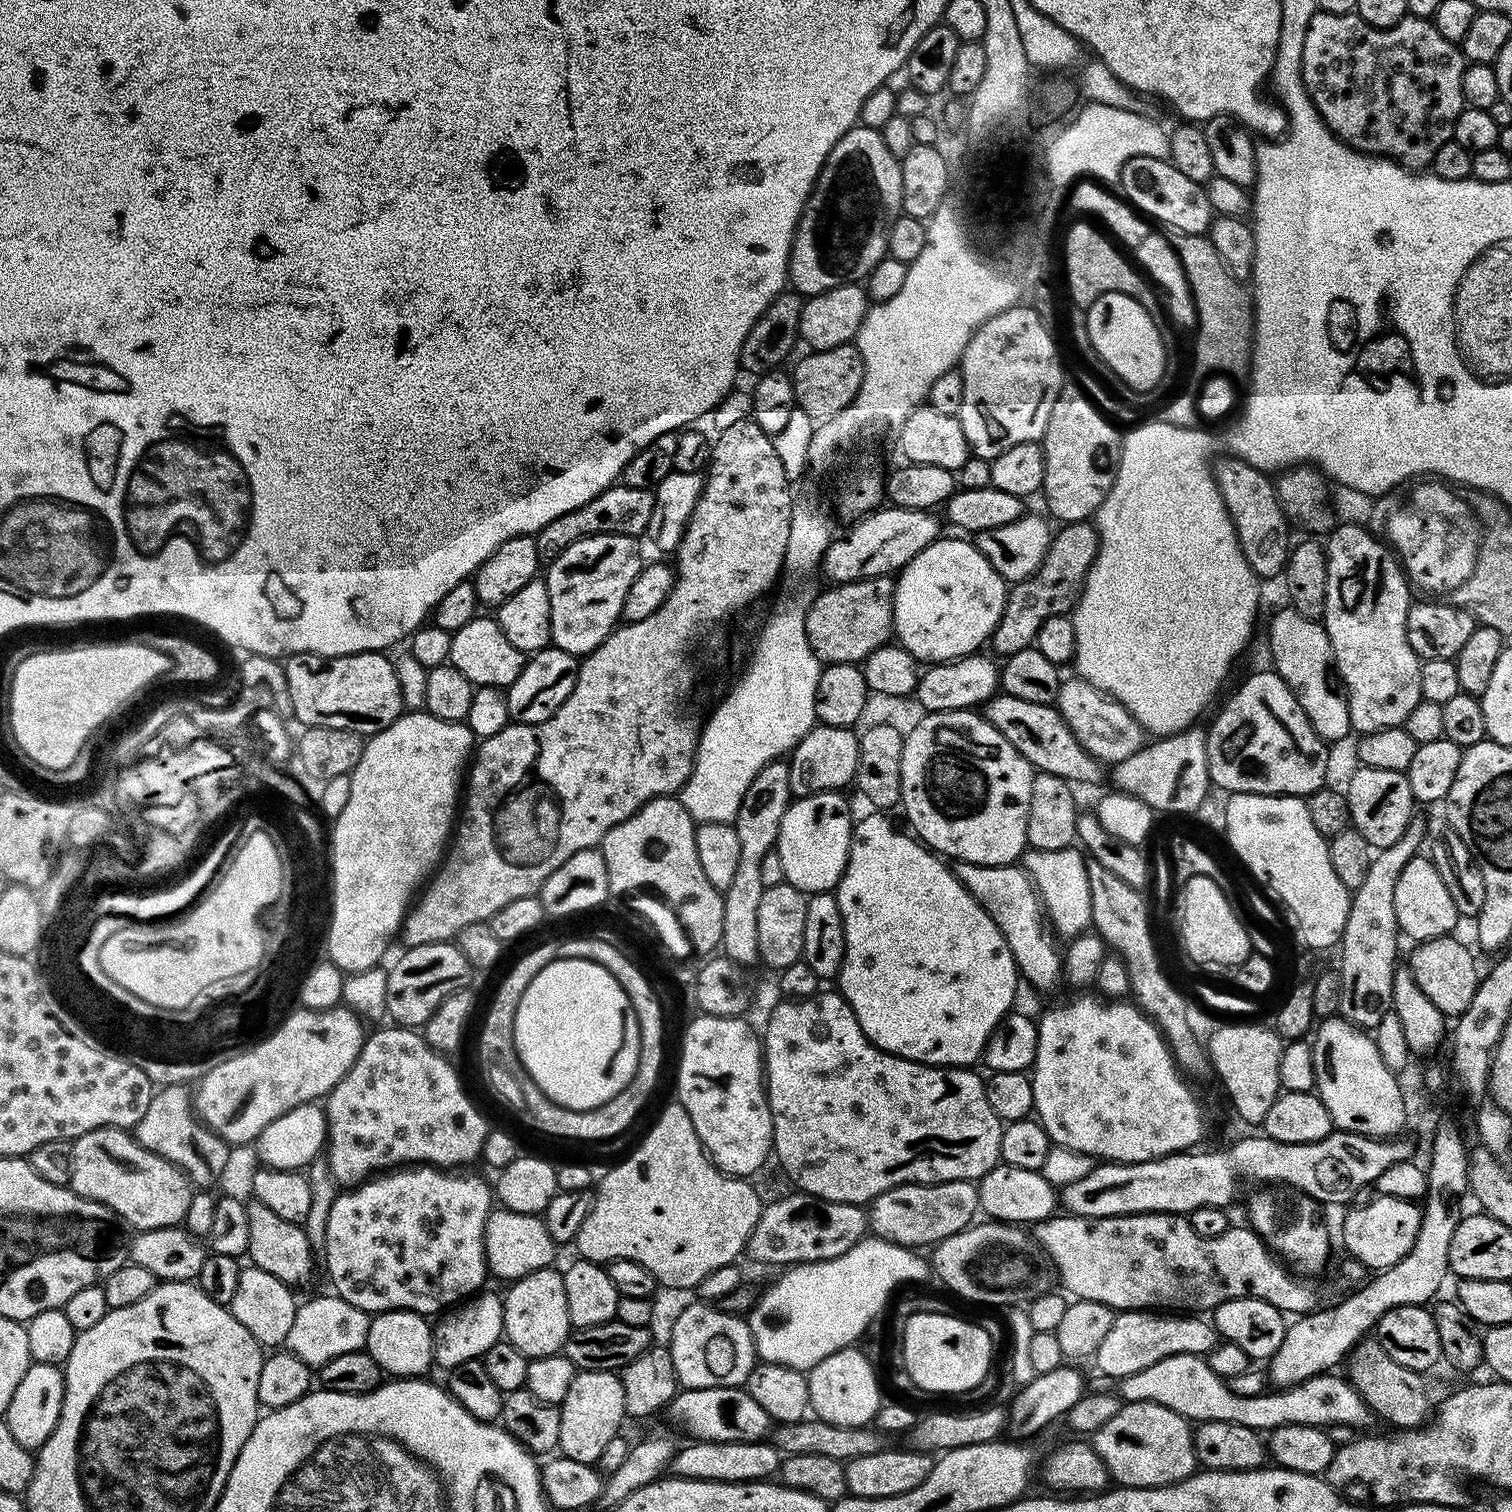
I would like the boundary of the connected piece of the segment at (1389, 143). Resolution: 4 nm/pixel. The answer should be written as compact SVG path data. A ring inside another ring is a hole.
M1318 10L1314 14L1314 18L1310 18L1310 26L1306 26L1306 40L1302 45L1301 76L1304 79L1304 88L1311 96L1312 104L1320 111L1320 117L1324 119L1324 124L1328 129L1351 148L1394 160L1409 170L1427 169L1432 163L1434 154L1438 151L1438 146L1442 146L1442 142L1452 139L1454 122L1460 111L1466 107L1462 94L1462 74L1465 67L1464 53L1460 51L1457 45L1451 44L1446 38L1442 38L1442 34L1438 34L1438 30L1433 26L1431 19L1420 20L1417 16L1410 15L1405 16L1403 20L1389 28L1375 28L1366 23L1362 17L1350 12L1330 14Z

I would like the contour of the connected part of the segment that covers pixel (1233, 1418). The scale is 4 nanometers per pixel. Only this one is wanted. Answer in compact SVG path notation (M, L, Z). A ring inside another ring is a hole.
M1180 1353L1127 1373L1121 1379L1124 1381L1118 1387L1118 1395L1121 1401L1129 1404L1154 1402L1158 1406L1166 1406L1166 1410L1174 1410L1174 1414L1182 1414L1190 1422L1234 1422L1238 1426L1254 1428L1261 1434L1271 1433L1272 1429L1287 1424L1309 1424L1325 1430L1347 1424L1353 1430L1360 1430L1368 1419L1373 1419L1372 1409L1360 1391L1343 1375L1332 1375L1336 1374L1322 1372L1319 1376L1311 1376L1301 1384L1295 1384L1293 1388L1265 1390L1258 1396L1247 1396L1234 1394L1228 1381L1210 1370L1204 1356Z

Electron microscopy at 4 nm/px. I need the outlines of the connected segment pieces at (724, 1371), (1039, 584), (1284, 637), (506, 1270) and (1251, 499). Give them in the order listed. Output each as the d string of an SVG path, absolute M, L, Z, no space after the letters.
M708 1302L684 1308L672 1324L672 1361L681 1389L738 1388L747 1385L758 1357L752 1325L743 1315L724 1311Z
M1079 520L1064 524L1061 529L1053 535L1036 573L1025 580L1015 581L1009 587L1002 618L990 637L991 651L997 657L1007 658L1018 654L1018 650L1029 648L1038 634L1038 626L1042 626L1046 618L1069 615L1084 591L1084 579L1088 577L1098 547L1096 525Z
M1284 606L1281 612L1273 614L1268 624L1268 648L1272 651L1271 667L1284 679L1286 686L1290 686L1294 698L1298 698L1298 706L1302 706L1310 726L1314 726L1321 740L1349 739L1353 726L1348 697L1341 685L1336 662L1332 659L1330 638L1323 623L1302 618L1302 614Z
M499 1206L493 1207L488 1215L486 1230L484 1231L484 1249L488 1271L500 1280L515 1282L526 1274L534 1274L543 1268L551 1268L557 1262L558 1246L554 1238L550 1238L550 1230L546 1230L540 1216L518 1214L514 1210L506 1210Z
M1227 459L1215 461L1214 475L1218 490L1222 494L1222 502L1236 531L1242 554L1246 562L1250 562L1257 577L1279 577L1288 561L1290 525L1276 497L1276 485L1265 473L1250 466L1245 460Z

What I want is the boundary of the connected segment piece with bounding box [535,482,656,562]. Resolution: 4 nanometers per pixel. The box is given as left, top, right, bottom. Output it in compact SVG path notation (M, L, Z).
M617 482L611 488L602 490L586 506L578 506L578 510L570 510L554 522L546 522L542 530L535 533L536 545L538 546L538 558L542 562L550 562L566 550L566 546L574 546L587 536L630 536L640 538L647 533L650 526L650 514L654 511L655 491L651 488L646 490L634 490L634 486L626 486Z

